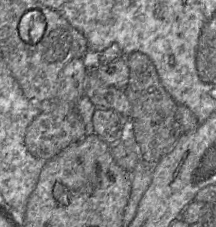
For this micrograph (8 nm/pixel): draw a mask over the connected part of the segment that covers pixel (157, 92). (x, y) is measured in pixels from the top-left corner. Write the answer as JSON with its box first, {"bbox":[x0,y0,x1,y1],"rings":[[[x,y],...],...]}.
{"bbox":[124,52,182,164],"rings":[[[133,52],[125,55],[125,59],[129,67],[129,80],[124,92],[131,105],[130,121],[133,125],[139,158],[157,164],[172,150],[182,134],[176,115],[178,104],[161,84],[157,70],[147,55]]]}

